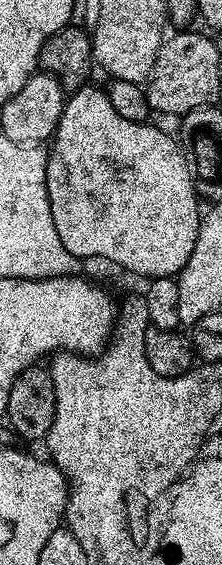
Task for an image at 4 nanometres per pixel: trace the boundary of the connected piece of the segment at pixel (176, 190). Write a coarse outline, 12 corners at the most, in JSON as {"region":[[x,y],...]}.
{"region":[[68,94],[47,149],[63,247],[176,278],[202,219],[185,153]]}

